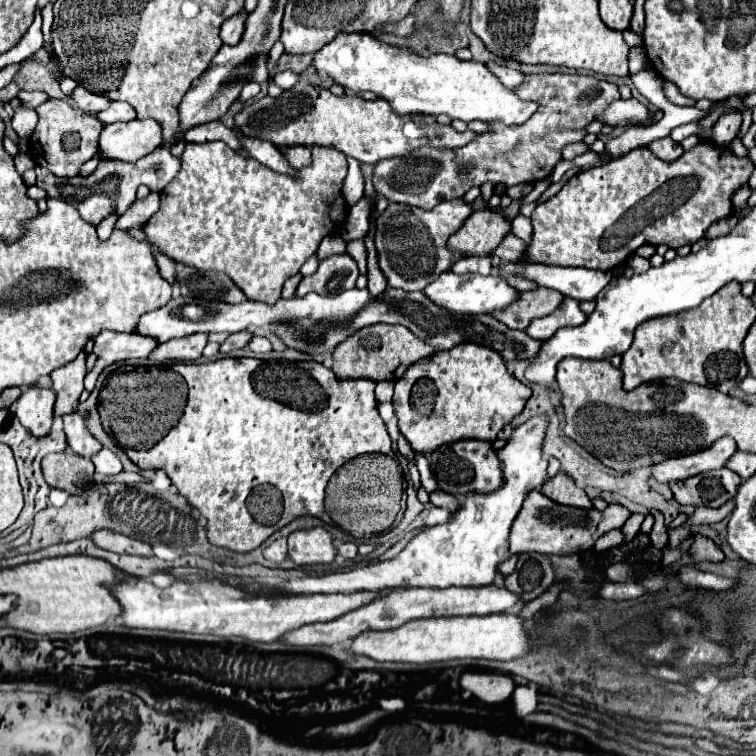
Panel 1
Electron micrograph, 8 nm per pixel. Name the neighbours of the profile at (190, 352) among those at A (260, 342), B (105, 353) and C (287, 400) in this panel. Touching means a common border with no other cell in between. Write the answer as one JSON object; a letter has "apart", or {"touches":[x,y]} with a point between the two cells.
{"A":"apart","B":{"touches":[154,350]},"C":{"touches":[185,361]}}

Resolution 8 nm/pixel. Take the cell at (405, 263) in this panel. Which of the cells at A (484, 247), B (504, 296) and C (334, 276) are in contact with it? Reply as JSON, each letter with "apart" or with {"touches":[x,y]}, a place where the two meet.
{"A":{"touches":[453,233]},"B":{"touches":[435,279]},"C":"apart"}

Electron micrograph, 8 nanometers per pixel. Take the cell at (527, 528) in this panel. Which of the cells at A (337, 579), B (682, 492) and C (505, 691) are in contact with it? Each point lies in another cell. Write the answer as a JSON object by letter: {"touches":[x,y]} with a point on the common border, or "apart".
{"A":{"touches":[515,517]},"B":"apart","C":"apart"}

